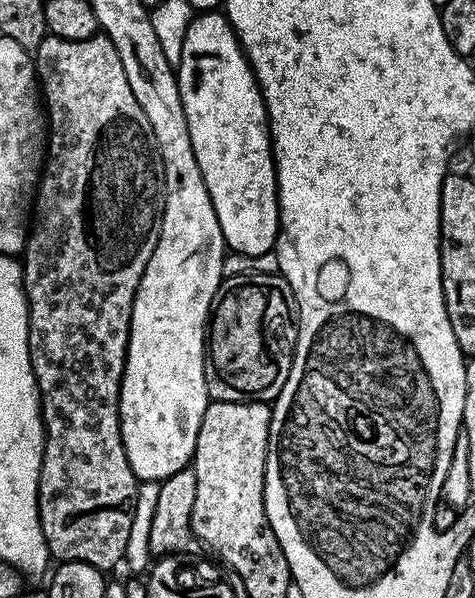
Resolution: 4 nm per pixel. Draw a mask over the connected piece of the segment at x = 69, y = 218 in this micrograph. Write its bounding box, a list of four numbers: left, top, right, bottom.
[21,34,165,570]

